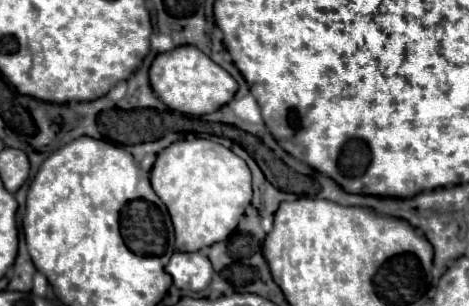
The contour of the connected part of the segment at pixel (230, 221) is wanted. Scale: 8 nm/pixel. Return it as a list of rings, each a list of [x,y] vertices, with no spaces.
[[[185,138],[159,152],[151,170],[151,186],[171,214],[175,244],[181,252],[227,240],[251,202],[251,172],[245,160],[205,138]]]

